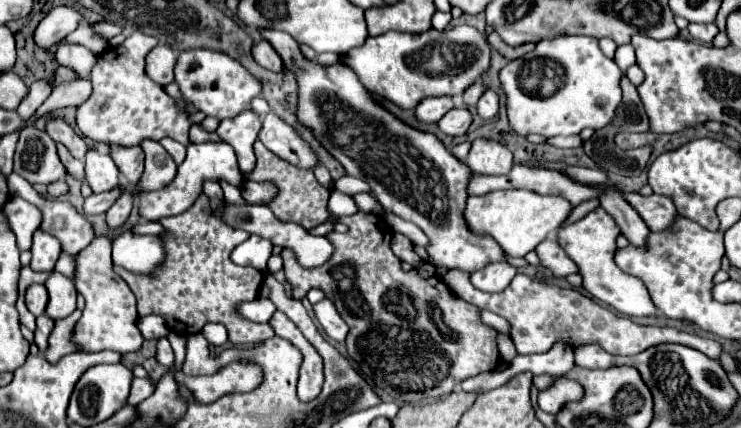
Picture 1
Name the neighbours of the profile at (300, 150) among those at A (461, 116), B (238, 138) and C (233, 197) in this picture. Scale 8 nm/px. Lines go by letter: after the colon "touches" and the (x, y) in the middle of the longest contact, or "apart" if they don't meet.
A: apart
B: touches (261, 128)
C: apart

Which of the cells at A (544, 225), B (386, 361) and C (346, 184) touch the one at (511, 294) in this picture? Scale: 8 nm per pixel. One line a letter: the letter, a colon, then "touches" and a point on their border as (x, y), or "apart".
A: apart
B: touches (459, 296)
C: apart

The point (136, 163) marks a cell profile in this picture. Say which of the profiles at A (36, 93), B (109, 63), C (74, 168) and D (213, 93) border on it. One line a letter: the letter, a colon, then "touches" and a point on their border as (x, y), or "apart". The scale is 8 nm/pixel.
A: apart
B: touches (123, 146)
C: apart
D: apart

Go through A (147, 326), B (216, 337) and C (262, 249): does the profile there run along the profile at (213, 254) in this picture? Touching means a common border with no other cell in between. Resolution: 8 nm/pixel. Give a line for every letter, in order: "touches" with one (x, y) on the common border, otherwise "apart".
A: touches (159, 316)
B: touches (221, 324)
C: touches (240, 264)

